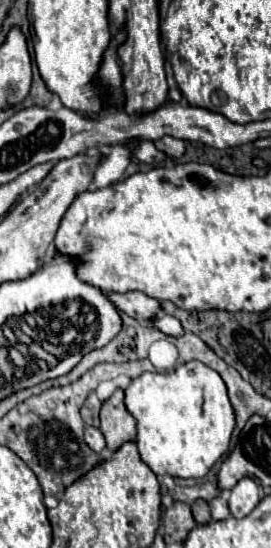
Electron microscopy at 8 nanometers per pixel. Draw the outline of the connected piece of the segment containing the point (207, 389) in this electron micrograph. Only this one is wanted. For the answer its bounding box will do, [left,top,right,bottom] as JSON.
[125,361,233,479]

